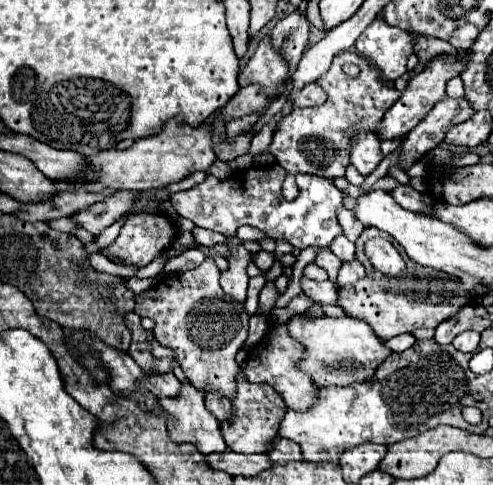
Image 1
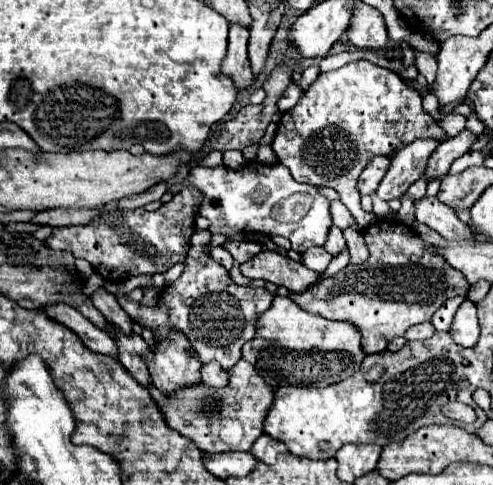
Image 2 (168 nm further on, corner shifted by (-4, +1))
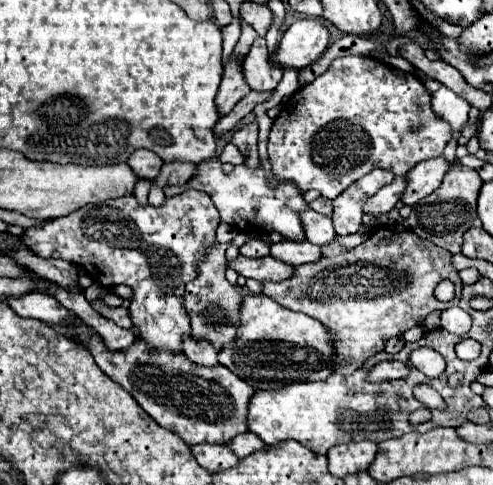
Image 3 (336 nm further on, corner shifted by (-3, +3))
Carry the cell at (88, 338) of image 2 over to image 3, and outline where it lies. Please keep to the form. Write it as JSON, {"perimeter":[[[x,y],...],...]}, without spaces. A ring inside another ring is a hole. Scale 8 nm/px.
{"perimeter":[[[41,292],[25,294],[25,298],[7,298],[7,304],[23,318],[35,318],[53,326],[69,322],[69,312],[53,296]]]}

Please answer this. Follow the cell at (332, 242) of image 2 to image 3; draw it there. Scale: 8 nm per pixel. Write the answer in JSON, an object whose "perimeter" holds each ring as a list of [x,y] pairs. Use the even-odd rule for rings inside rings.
{"perimeter":[[[315,210],[301,212],[301,224],[303,224],[303,230],[305,230],[305,238],[311,244],[325,246],[337,236],[335,230],[333,230],[331,218],[327,218],[323,214],[317,214]]]}

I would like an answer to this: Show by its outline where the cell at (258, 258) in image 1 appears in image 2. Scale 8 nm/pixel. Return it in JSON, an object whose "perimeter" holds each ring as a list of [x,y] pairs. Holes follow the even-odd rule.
{"perimeter":[[[266,248],[258,256],[240,264],[240,272],[252,280],[262,278],[276,286],[286,286],[290,292],[306,292],[320,280],[318,272]]]}

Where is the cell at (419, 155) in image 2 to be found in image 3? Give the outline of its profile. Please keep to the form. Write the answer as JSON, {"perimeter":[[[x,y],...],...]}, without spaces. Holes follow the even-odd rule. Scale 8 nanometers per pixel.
{"perimeter":[[[397,176],[393,184],[381,188],[373,198],[369,198],[363,206],[363,212],[365,214],[371,214],[371,216],[379,216],[379,214],[389,214],[395,204],[399,202],[401,194],[405,190],[405,176]]]}

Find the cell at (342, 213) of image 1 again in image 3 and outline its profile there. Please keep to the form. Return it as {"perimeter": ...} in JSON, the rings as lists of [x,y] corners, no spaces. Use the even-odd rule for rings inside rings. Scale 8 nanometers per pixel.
{"perimeter":[[[319,196],[317,200],[311,202],[311,208],[313,208],[315,212],[321,212],[321,214],[325,214],[325,216],[331,216],[331,214],[333,214],[333,200]]]}

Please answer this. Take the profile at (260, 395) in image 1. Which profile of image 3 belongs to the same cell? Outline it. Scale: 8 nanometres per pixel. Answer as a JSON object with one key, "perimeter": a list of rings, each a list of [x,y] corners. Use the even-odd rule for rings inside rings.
{"perimeter":[[[73,318],[75,342],[89,348],[97,366],[119,386],[123,386],[137,404],[163,428],[175,432],[189,446],[193,444],[227,444],[229,438],[247,432],[247,406],[253,396],[253,388],[235,376],[225,366],[205,368],[193,366],[185,354],[169,354],[169,350],[149,350],[139,338],[133,346],[111,352],[105,348],[101,336]]]}

